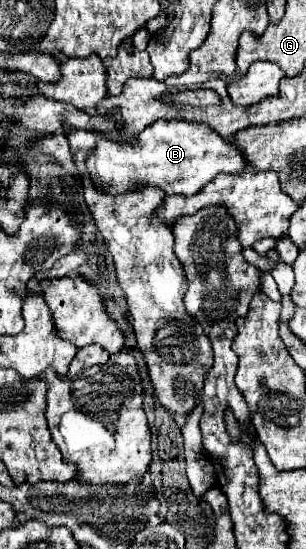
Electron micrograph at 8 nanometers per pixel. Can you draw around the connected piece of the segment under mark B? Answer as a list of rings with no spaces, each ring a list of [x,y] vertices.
[[[158,120],[128,142],[110,140],[106,136],[98,138],[86,158],[86,166],[92,182],[96,182],[104,194],[120,196],[150,184],[158,186],[164,194],[194,196],[220,172],[240,174],[244,170],[244,158],[234,144],[220,138],[206,124]]]

